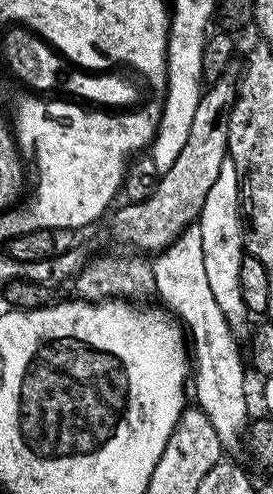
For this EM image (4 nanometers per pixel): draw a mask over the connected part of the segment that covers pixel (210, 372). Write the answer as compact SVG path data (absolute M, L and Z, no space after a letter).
M197 226L184 229L169 247L154 257L151 265L155 290L160 300L183 325L193 353L194 403L213 422L217 438L224 450L244 443L249 428L247 420L247 380L243 377L245 358L239 354L236 333L225 322L217 298L213 298L205 275L205 254L201 254L201 230Z

